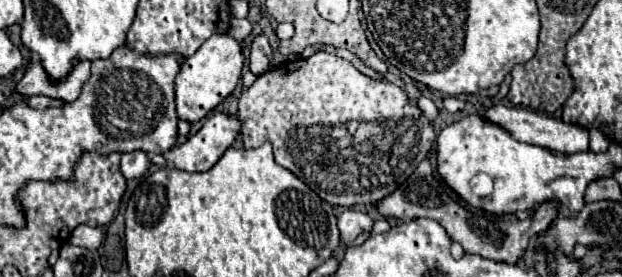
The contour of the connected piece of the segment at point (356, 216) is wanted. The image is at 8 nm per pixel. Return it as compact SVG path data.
M344 210L338 216L338 228L344 244L354 242L362 232L372 232L372 226L374 226L374 218L360 210Z

